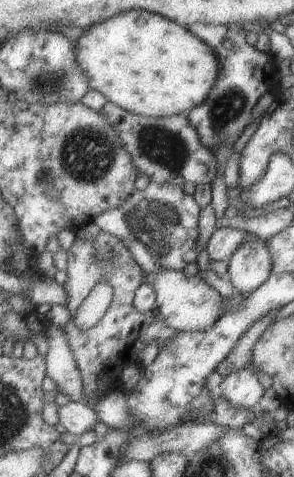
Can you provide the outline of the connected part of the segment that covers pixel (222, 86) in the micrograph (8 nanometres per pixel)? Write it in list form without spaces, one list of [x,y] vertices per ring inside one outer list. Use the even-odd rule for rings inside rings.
[[[198,22],[186,29],[212,50],[218,64],[209,94],[204,101],[187,111],[188,121],[196,128],[200,141],[213,153],[214,145],[226,138],[236,140],[239,131],[247,124],[256,100],[266,91],[264,65],[270,61],[270,57],[246,43],[246,31],[241,24]]]

